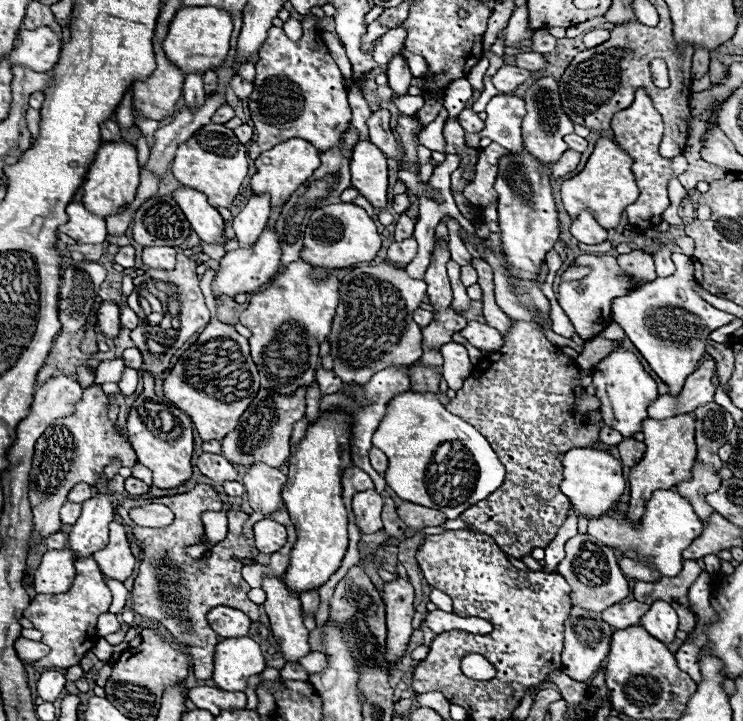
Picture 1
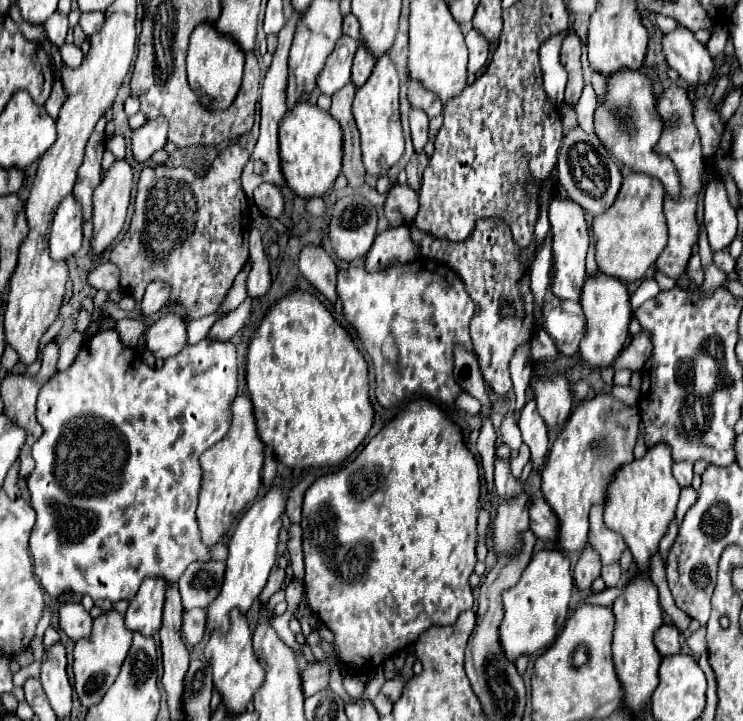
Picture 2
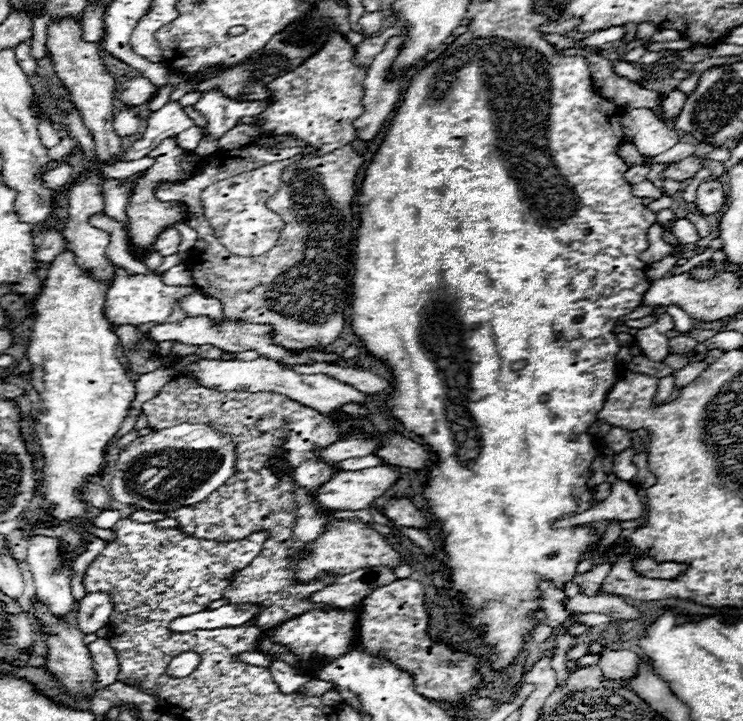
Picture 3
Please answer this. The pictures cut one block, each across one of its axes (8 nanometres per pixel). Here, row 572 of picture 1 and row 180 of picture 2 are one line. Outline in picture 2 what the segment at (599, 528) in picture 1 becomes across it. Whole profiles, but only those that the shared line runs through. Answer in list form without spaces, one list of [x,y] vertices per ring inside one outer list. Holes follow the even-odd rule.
[[[620,70],[618,74],[608,78],[608,98],[598,106],[596,112],[596,134],[622,164],[630,166],[634,172],[646,172],[650,176],[658,176],[664,184],[664,190],[676,198],[678,192],[678,172],[666,156],[658,156],[654,152],[654,142],[658,142],[662,134],[664,120],[660,120],[656,112],[656,98],[652,92],[652,84],[648,76],[638,70]]]

